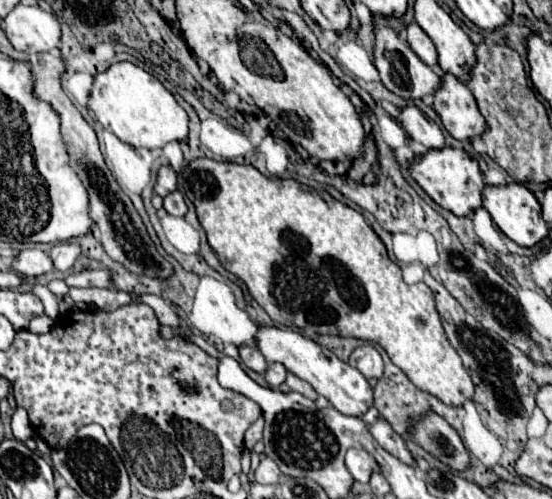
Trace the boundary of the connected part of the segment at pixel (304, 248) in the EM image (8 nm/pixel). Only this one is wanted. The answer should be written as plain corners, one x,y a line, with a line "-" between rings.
195,159
187,165
183,177
185,193
197,209
209,245
219,255
223,267
247,285
251,297
273,321
287,327
295,325
305,333
341,333
343,337
377,343
387,351
391,361
405,371
415,387
435,395
445,405
461,407
473,397
473,381
461,357
447,341
433,293
425,283
407,285
403,281
401,269
387,257
385,245
361,213
345,207
329,193
309,189
293,179
269,179
253,165

